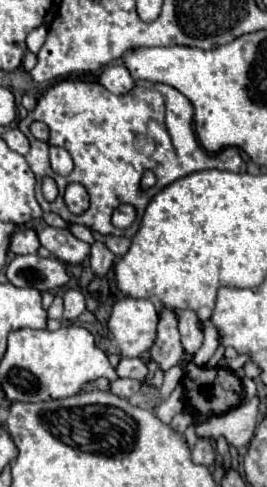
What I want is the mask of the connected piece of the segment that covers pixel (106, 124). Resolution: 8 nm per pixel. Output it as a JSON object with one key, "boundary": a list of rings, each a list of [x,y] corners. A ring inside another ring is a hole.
{"boundary":[[[64,79],[46,91],[36,109],[28,113],[26,119],[20,121],[18,129],[30,139],[32,147],[26,155],[26,161],[30,169],[36,175],[36,181],[40,183],[44,177],[52,177],[58,185],[60,197],[54,203],[48,203],[38,191],[36,199],[44,211],[58,213],[68,223],[86,225],[92,231],[98,231],[100,235],[124,235],[134,237],[140,229],[140,221],[144,215],[144,209],[148,207],[150,199],[162,191],[172,181],[190,175],[194,171],[202,169],[226,169],[226,171],[246,171],[246,163],[236,147],[226,147],[222,153],[210,155],[196,137],[170,137],[166,131],[166,93],[176,93],[176,89],[164,85],[164,83],[150,83],[150,81],[138,81],[136,87],[126,95],[114,95],[106,87],[102,87],[96,81],[82,79]],[[42,121],[50,129],[48,145],[64,147],[72,161],[74,171],[70,175],[58,175],[50,169],[50,159],[46,155],[46,141],[40,141],[32,137],[30,123]],[[144,171],[156,173],[156,185],[150,191],[140,189],[140,179]],[[68,183],[82,183],[88,189],[90,195],[90,209],[82,215],[72,215],[68,207],[64,205],[64,189]],[[120,203],[130,203],[136,207],[138,217],[128,229],[116,229],[110,223],[112,211]]]}

